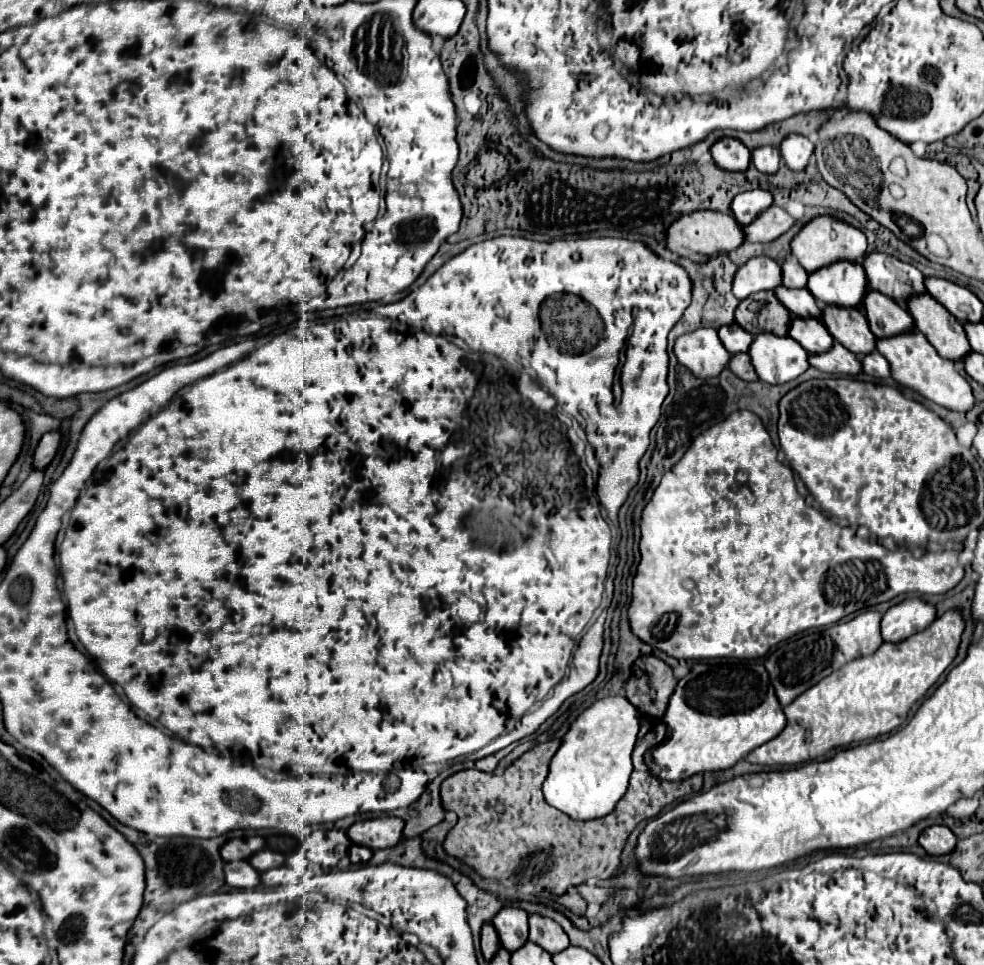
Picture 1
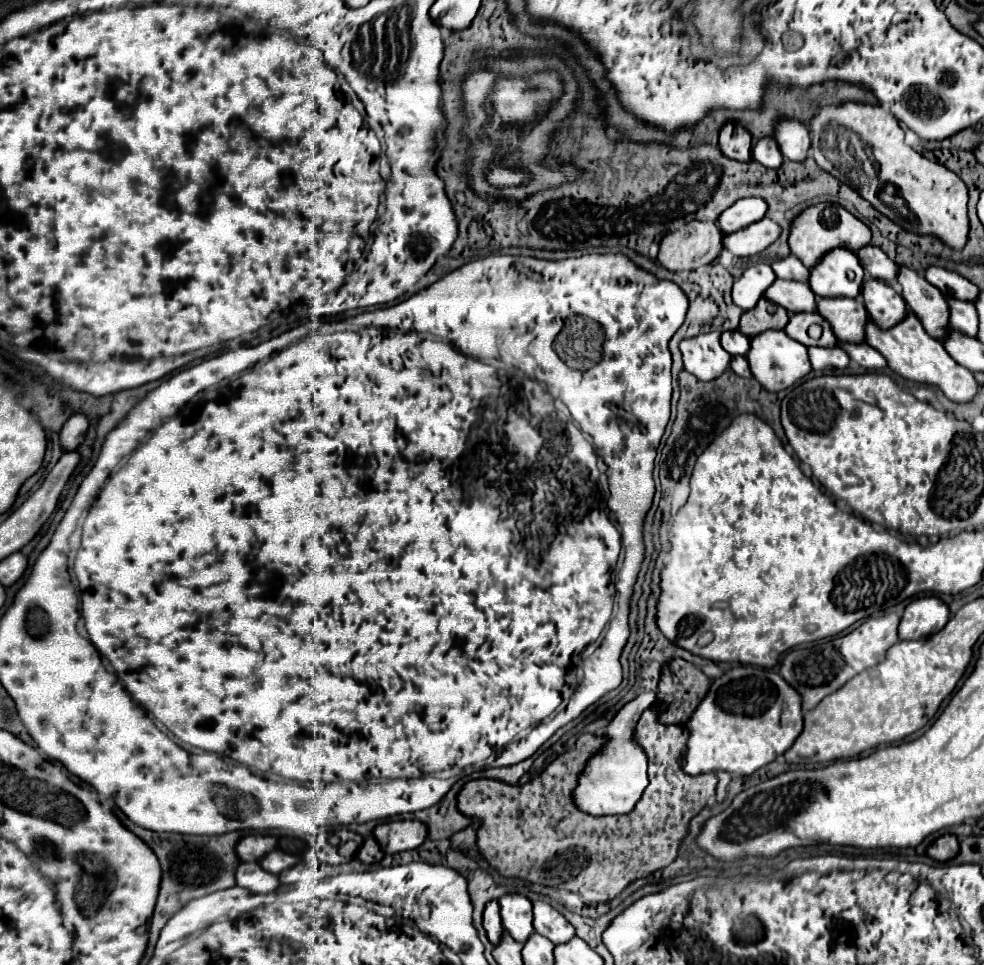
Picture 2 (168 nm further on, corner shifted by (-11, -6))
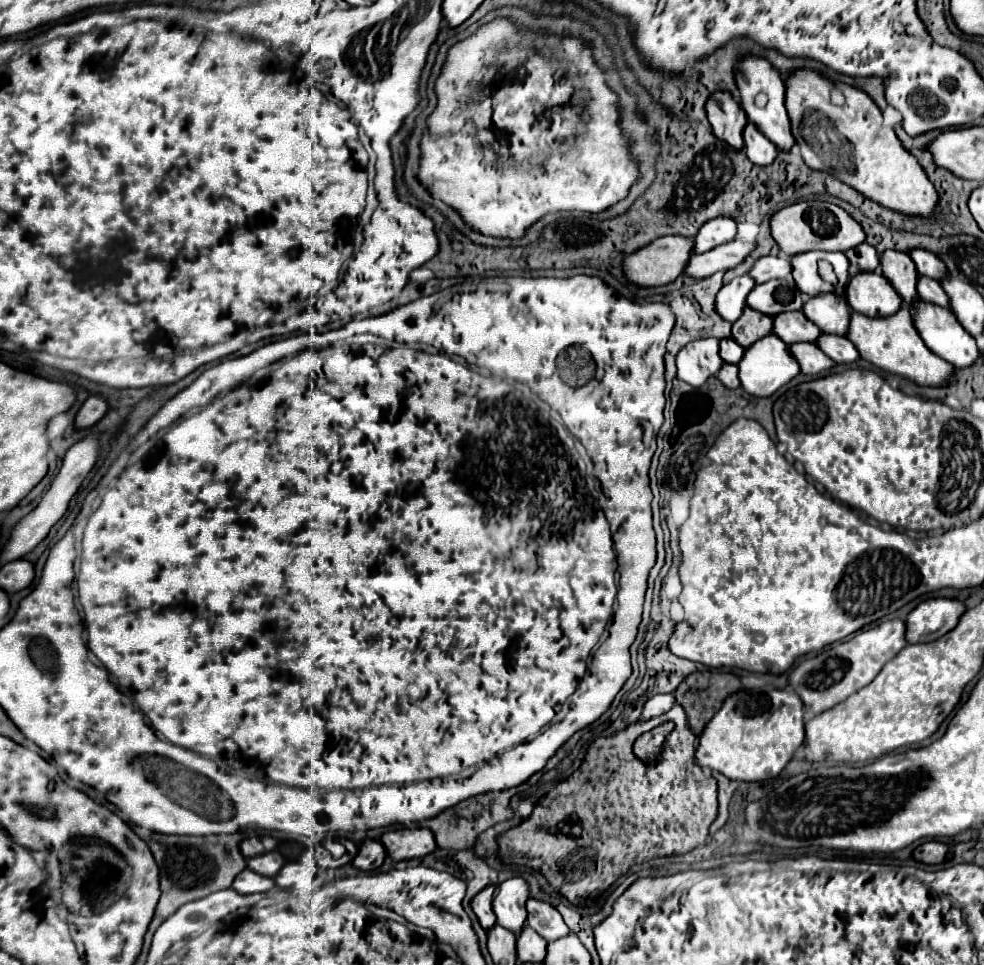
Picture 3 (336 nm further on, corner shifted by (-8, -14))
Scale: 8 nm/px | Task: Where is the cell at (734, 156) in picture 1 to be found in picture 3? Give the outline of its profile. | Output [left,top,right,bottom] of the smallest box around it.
[705,92,747,150]

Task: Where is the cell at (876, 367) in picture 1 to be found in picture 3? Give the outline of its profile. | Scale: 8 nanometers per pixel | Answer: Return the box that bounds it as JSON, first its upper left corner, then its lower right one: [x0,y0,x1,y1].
[817,334,859,364]

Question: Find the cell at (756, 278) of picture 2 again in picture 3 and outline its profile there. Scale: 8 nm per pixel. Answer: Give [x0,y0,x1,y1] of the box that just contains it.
[715,276,755,324]

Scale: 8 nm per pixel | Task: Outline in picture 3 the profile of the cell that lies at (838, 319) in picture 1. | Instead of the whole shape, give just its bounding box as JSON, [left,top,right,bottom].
[803,292,851,334]

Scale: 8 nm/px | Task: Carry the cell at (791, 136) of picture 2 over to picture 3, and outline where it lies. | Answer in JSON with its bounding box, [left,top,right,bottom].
[735,56,795,150]

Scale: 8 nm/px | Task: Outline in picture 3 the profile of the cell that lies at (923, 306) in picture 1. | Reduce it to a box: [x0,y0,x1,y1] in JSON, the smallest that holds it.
[881,250,917,304]

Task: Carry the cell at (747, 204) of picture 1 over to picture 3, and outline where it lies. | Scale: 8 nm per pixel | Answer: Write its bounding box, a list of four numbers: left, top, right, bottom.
[693,218,737,254]

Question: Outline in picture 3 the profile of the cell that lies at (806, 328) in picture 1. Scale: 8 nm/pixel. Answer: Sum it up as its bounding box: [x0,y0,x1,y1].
[773,312,821,344]

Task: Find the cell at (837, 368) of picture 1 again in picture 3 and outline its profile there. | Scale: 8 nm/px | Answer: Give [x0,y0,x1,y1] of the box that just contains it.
[791,342,833,376]

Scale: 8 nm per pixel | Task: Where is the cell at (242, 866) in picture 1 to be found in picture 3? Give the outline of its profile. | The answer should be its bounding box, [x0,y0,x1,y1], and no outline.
[233,868,275,894]

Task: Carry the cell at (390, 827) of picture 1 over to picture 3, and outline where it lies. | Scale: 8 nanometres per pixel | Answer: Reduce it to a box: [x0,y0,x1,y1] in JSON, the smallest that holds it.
[381,828,437,862]

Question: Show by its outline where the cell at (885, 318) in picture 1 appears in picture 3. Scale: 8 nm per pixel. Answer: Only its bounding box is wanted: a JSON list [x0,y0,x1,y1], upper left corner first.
[845,272,901,316]

